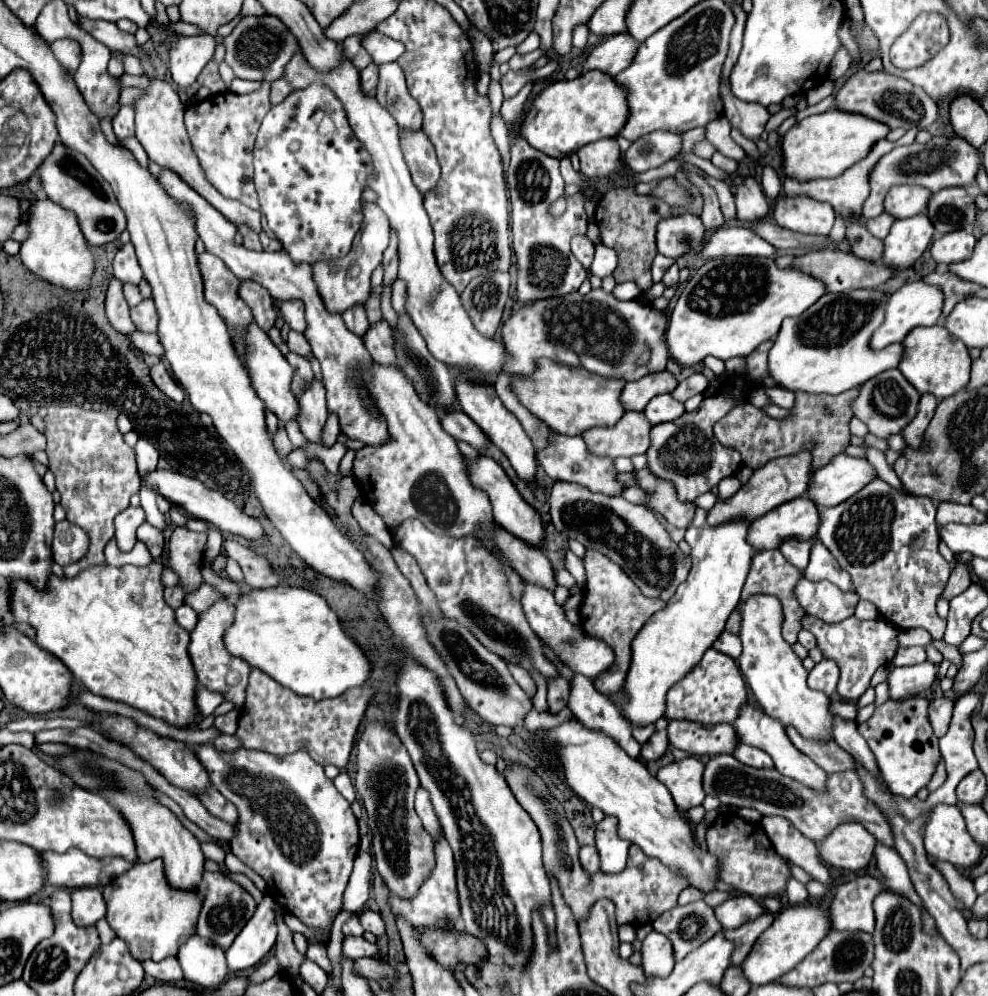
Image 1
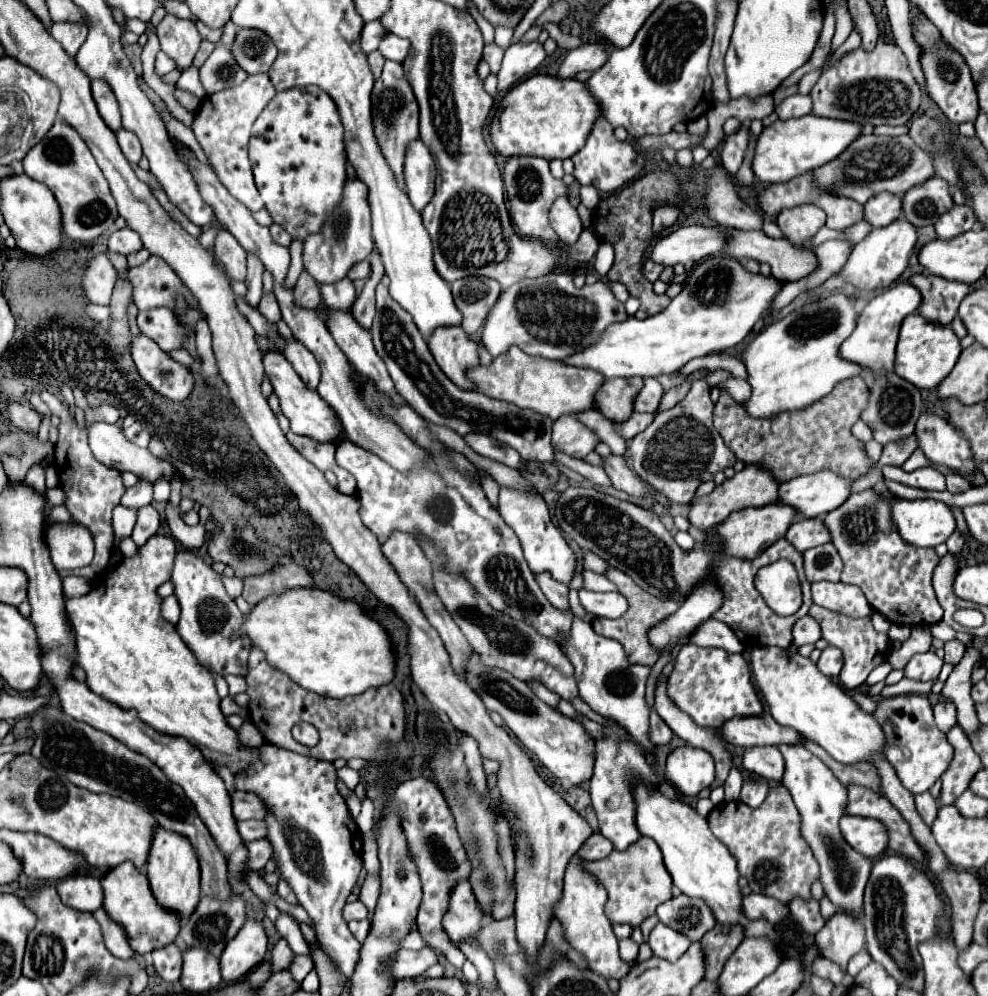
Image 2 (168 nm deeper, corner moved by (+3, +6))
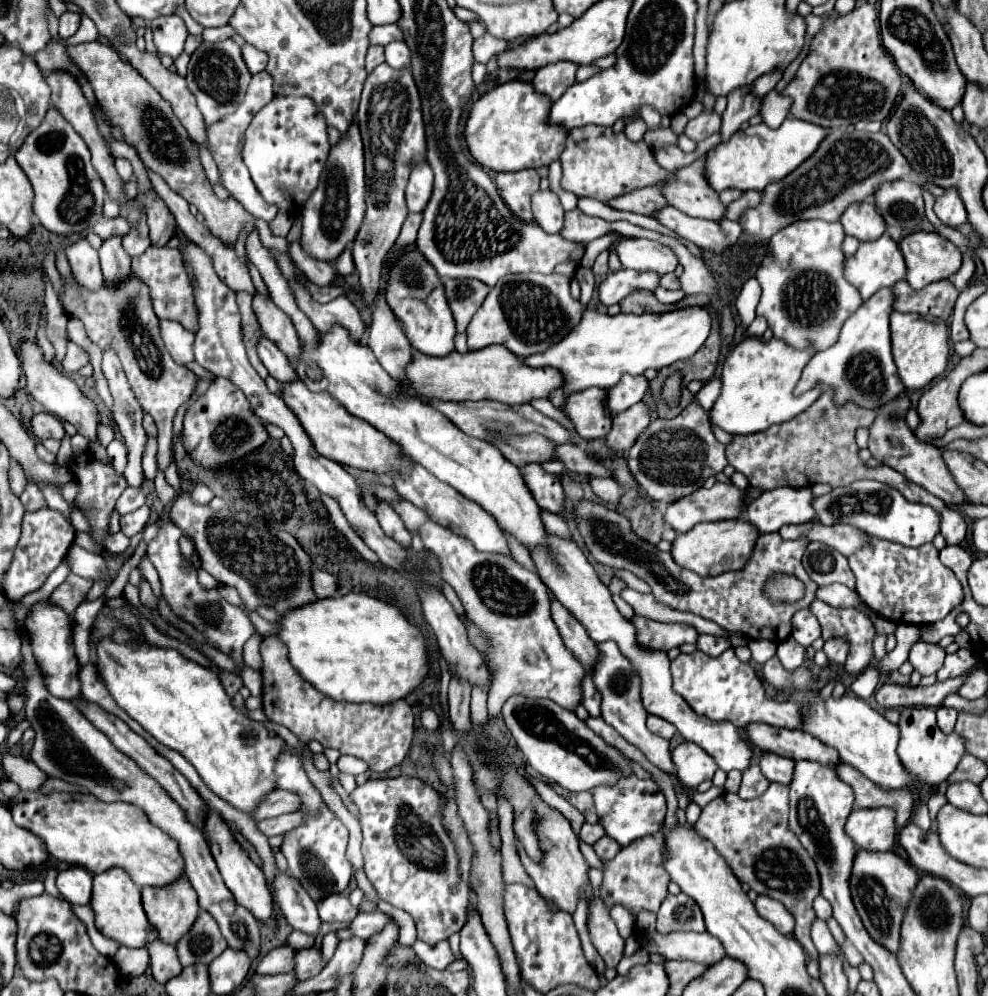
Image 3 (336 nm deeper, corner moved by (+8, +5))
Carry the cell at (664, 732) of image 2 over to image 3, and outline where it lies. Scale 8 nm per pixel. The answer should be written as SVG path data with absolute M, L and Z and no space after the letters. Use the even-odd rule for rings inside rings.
M649 715L647 717L647 727L649 727L649 731L653 731L655 735L659 735L663 739L671 739L673 733L675 733L673 725L669 725L665 719L661 719L657 715Z

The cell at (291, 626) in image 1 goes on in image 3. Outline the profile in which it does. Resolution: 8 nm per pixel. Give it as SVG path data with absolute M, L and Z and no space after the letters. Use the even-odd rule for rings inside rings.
M363 593L327 597L277 619L275 637L289 649L289 663L333 701L385 705L409 695L427 675L425 637L393 605Z

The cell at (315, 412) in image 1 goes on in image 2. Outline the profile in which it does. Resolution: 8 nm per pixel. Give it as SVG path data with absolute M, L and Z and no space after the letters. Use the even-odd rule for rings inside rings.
M298 338L286 340L284 352L286 360L292 364L292 368L298 372L298 376L310 386L316 388L320 382L320 366L316 362L316 358L302 346L302 342Z

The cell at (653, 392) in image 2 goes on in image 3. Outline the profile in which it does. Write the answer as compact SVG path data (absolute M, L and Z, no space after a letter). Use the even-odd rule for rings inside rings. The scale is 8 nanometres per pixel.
M641 375L641 377L623 377L613 389L609 389L609 397L607 397L607 407L609 411L621 413L627 411L629 407L633 407L635 403L639 403L643 399L643 395L649 389L649 381Z

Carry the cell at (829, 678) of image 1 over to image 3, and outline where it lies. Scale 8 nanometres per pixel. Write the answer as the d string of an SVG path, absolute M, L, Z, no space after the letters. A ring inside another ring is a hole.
M825 641L825 647L823 647L825 655L827 655L827 661L829 665L843 665L845 663L845 657L849 653L849 645L845 645L845 641Z

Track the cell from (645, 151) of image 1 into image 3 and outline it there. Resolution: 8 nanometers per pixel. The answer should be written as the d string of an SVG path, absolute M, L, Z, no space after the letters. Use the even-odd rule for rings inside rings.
M713 111L713 113L701 113L699 117L695 117L695 119L691 119L689 123L687 123L687 127L685 127L685 135L689 137L689 139L693 139L693 141L703 141L703 139L707 139L709 135L713 135L713 133L717 133L719 131L719 125L721 125L721 117Z

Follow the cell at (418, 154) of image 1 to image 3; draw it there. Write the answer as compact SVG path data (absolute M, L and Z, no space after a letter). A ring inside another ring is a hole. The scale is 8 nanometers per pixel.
M417 163L411 169L411 177L407 183L407 209L411 213L421 213L429 203L433 189L433 171L427 163Z

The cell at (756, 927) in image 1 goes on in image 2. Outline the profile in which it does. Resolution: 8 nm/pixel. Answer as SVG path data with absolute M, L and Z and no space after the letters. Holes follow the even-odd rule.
M716 926L714 930L710 930L700 940L702 954L706 956L706 976L704 976L704 980L716 980L720 976L726 960L738 948L742 938L744 938L744 934L742 934L740 926L732 926L732 930L728 934L724 934L720 926Z

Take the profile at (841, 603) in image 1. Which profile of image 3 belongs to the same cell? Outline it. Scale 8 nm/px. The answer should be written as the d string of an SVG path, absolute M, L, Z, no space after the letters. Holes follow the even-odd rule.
M833 583L829 587L819 587L817 589L817 599L831 605L831 607L841 607L841 609L847 609L847 607L853 607L861 613L865 613L865 607L863 607L863 601L859 597L857 591L851 591L849 587L841 585L841 583Z

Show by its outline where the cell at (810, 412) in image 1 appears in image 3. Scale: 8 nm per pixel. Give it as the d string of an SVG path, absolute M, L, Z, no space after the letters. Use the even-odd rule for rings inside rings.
M825 389L823 395L817 399L817 405L811 405L801 417L793 421L785 421L785 425L773 425L765 433L751 433L751 435L733 435L731 443L727 445L727 461L737 471L741 471L749 485L761 491L775 489L775 487L811 487L815 483L829 483L831 487L845 487L853 481L861 479L875 479L881 481L897 491L901 491L911 503L927 503L933 509L941 509L941 535L945 537L947 545L959 545L965 539L967 523L959 511L953 511L945 505L943 499L935 497L921 485L907 481L901 473L881 465L881 467L867 467L859 457L859 447L855 443L855 431L859 427L869 427L875 419L873 409L859 407L857 403L849 401L845 405L837 405L833 401L835 391Z

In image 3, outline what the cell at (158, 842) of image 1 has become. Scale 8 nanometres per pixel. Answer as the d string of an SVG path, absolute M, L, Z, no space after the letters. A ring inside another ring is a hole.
M185 875L165 887L145 887L143 889L143 907L145 907L145 913L147 913L149 921L153 923L153 927L157 927L159 939L165 943L171 943L171 945L175 945L181 939L181 935L185 935L189 931L189 927L193 925L193 921L197 919L197 913L199 913L197 893Z

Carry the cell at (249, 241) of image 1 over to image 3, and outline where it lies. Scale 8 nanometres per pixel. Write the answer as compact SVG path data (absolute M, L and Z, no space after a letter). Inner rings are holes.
M261 333L259 341L257 341L257 355L263 361L263 365L267 367L269 375L275 377L279 383L291 381L297 377L297 373L289 367L287 357L277 349L277 345L273 345L273 341L269 341L265 337L265 333Z

